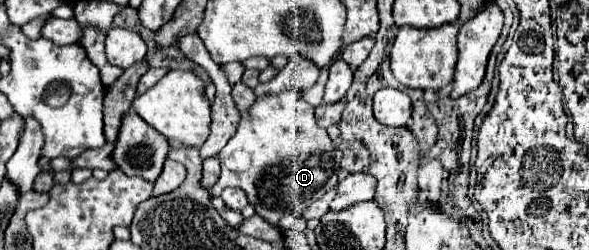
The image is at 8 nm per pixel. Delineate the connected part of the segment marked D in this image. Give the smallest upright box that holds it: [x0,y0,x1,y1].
[209,89,341,225]

